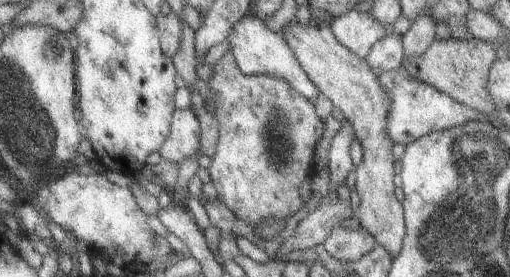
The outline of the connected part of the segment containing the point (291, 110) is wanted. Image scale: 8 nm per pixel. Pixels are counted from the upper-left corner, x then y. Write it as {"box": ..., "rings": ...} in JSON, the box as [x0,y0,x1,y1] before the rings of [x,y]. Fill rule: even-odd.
{"box":[209,50,326,228],"rings":[[[229,50],[216,64],[214,64],[214,72],[209,83],[211,85],[211,91],[215,92],[219,99],[219,107],[214,114],[216,118],[218,118],[221,126],[219,130],[219,143],[217,144],[216,150],[211,152],[213,163],[209,168],[213,184],[217,187],[219,200],[226,204],[238,218],[252,226],[252,228],[255,228],[256,225],[264,221],[269,221],[272,217],[288,217],[290,220],[290,216],[300,210],[302,205],[306,202],[301,193],[302,185],[309,178],[314,178],[318,173],[316,158],[320,158],[320,140],[322,140],[322,136],[324,136],[324,132],[326,132],[326,120],[323,121],[323,119],[320,118],[320,114],[318,114],[318,110],[316,110],[316,102],[300,94],[300,91],[296,90],[295,86],[292,86],[292,83],[288,82],[288,79],[274,75],[244,74],[232,50]]]}

